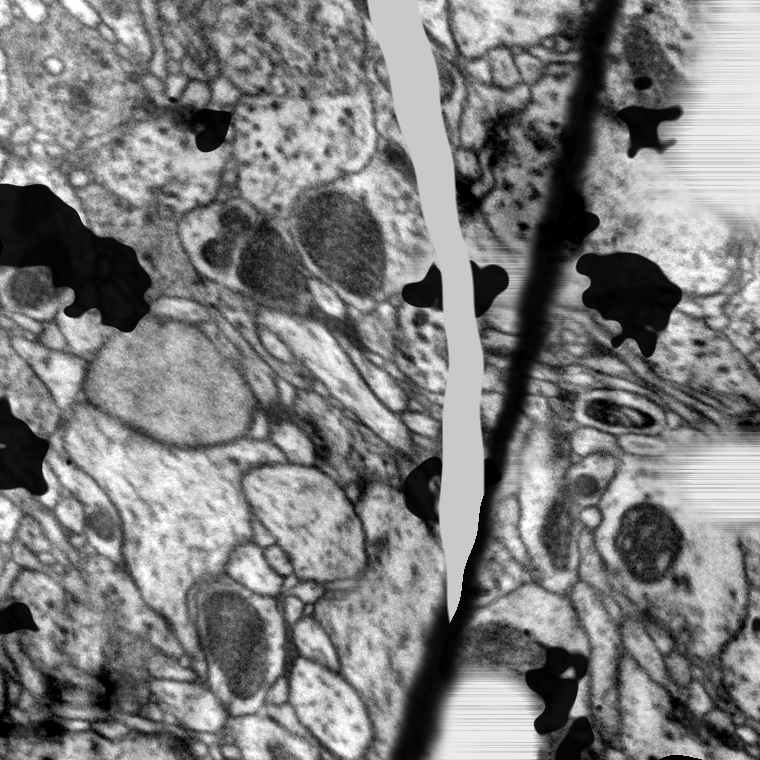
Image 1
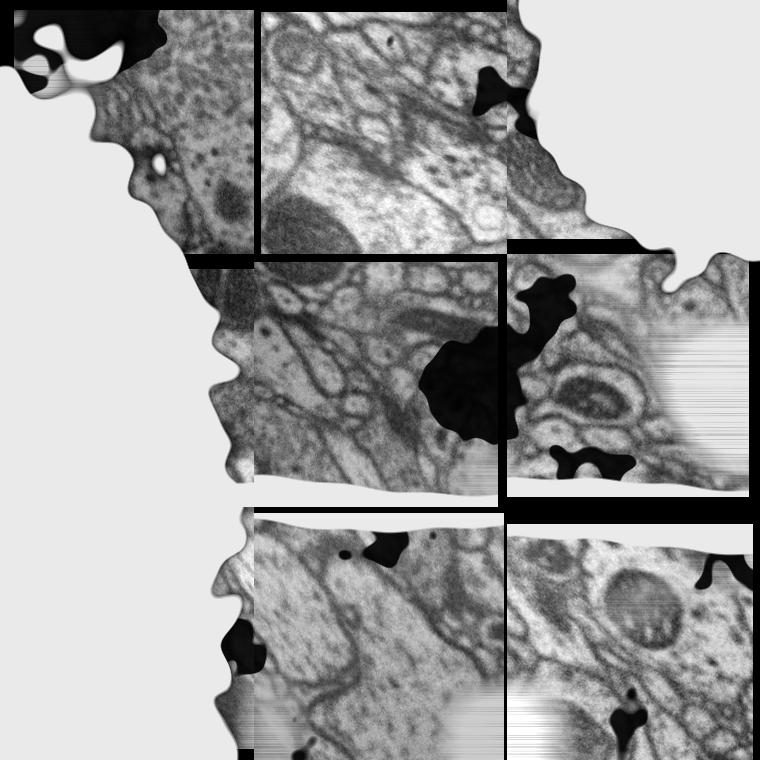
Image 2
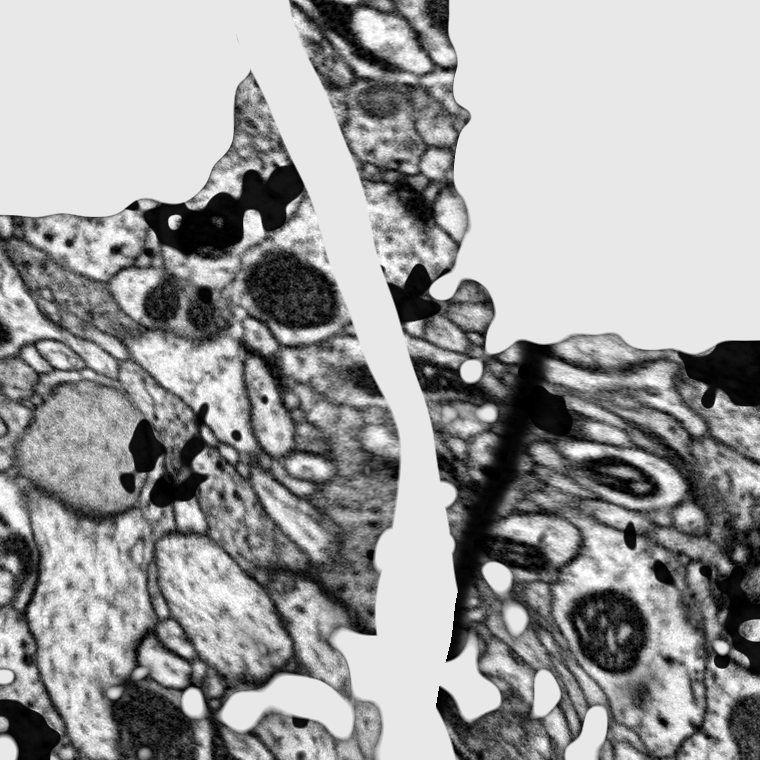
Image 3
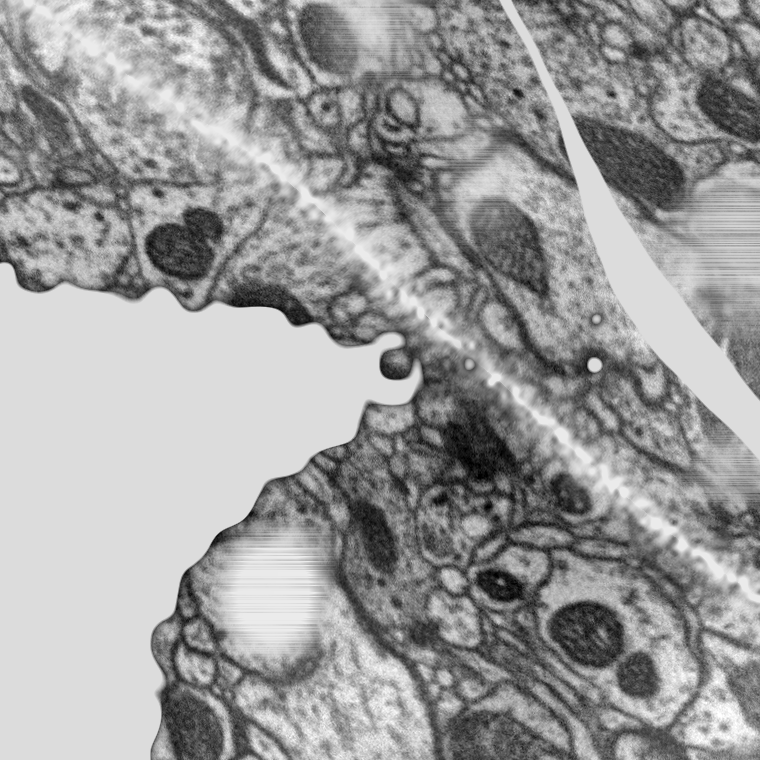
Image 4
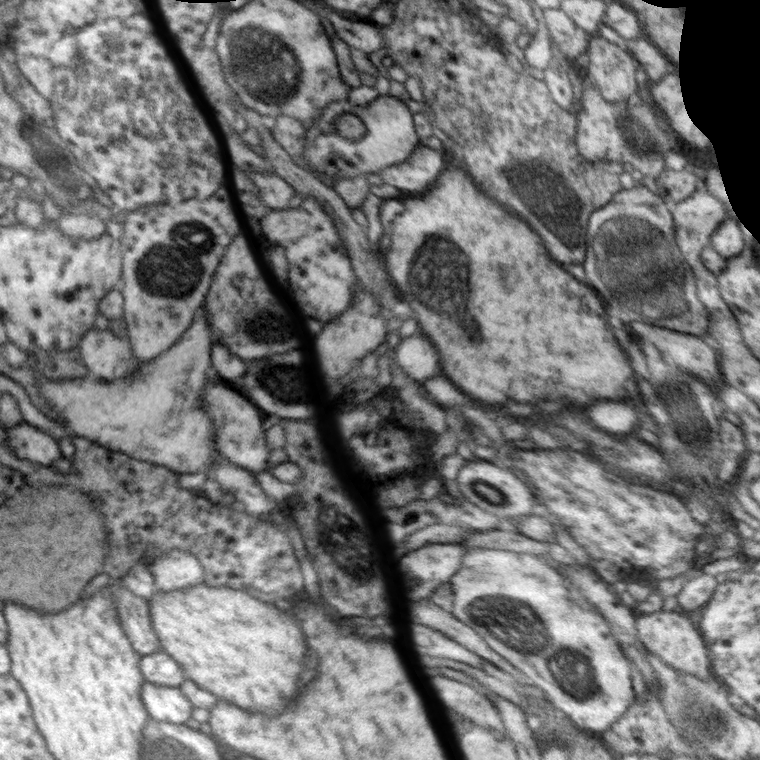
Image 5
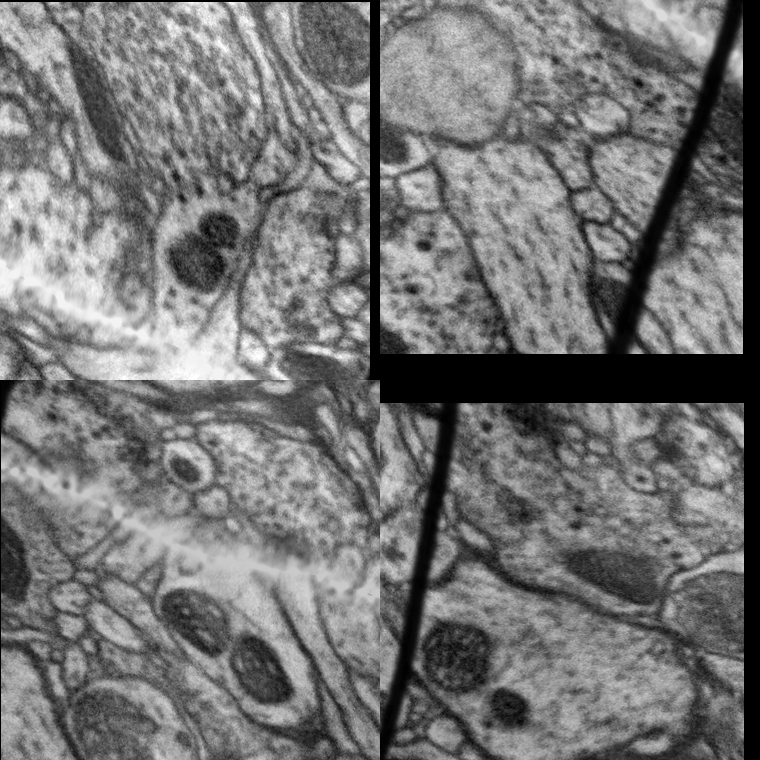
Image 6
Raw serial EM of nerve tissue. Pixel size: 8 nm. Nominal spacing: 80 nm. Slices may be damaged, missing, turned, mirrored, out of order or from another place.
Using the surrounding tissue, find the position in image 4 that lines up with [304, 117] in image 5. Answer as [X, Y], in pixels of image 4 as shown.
[365, 94]

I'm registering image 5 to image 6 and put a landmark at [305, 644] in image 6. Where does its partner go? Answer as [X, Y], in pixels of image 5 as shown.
[625, 655]

